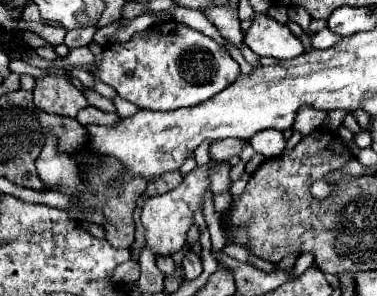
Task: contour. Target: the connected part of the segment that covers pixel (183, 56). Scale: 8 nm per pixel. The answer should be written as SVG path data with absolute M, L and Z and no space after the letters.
M174 19L138 31L126 43L108 45L104 49L104 59L98 71L98 77L110 87L114 87L122 99L134 103L140 109L154 109L154 111L172 111L202 103L220 93L222 89L226 89L230 83L234 83L238 75L240 75L238 63L228 55L228 51L220 43Z

